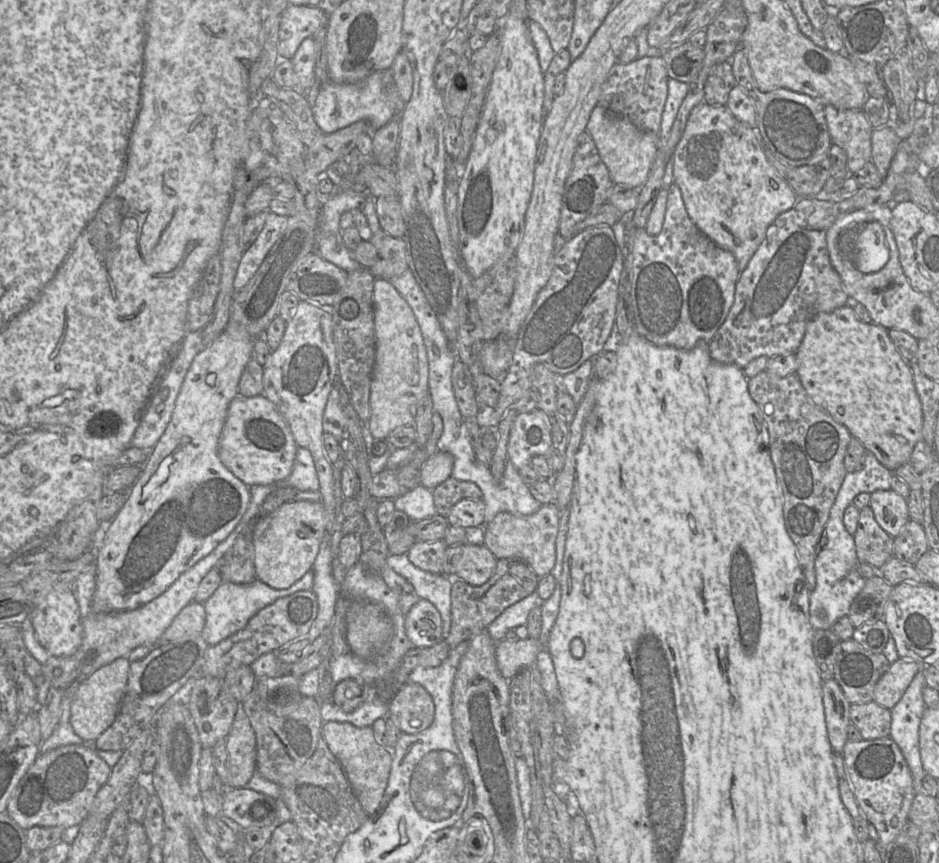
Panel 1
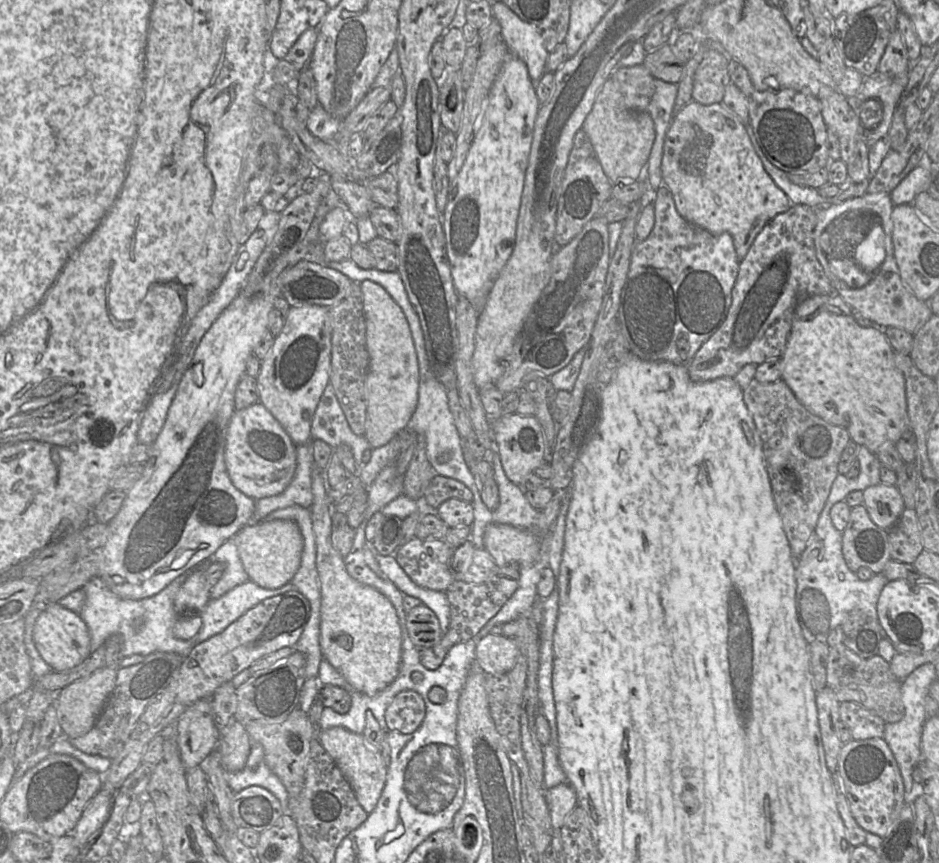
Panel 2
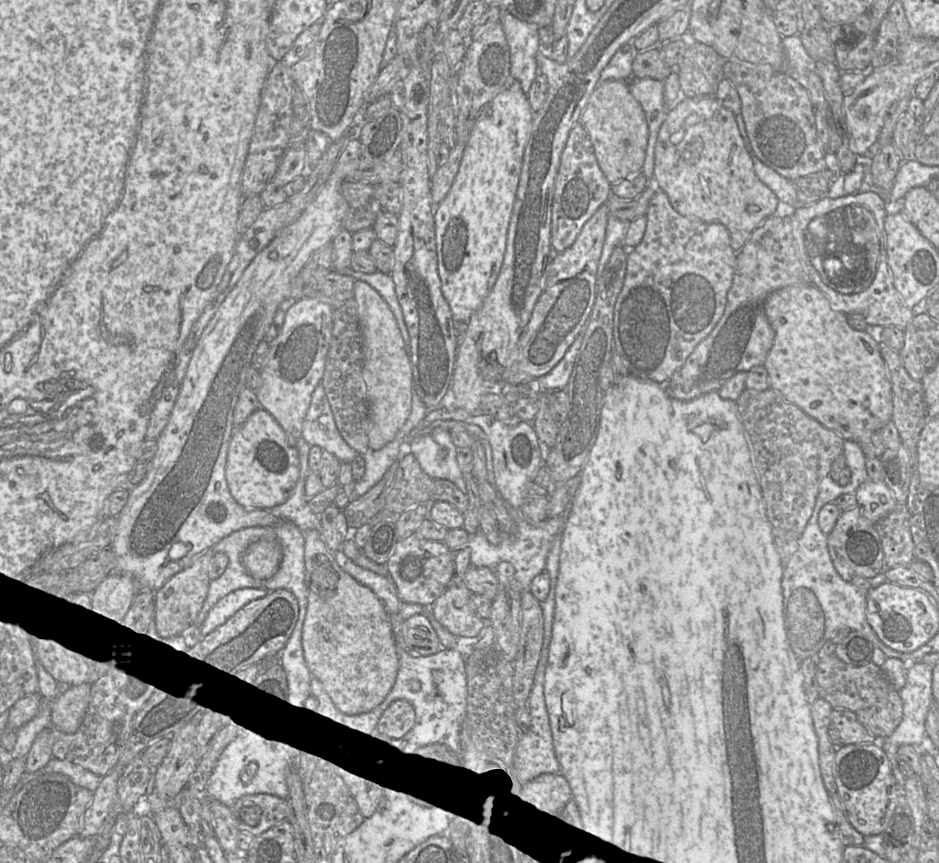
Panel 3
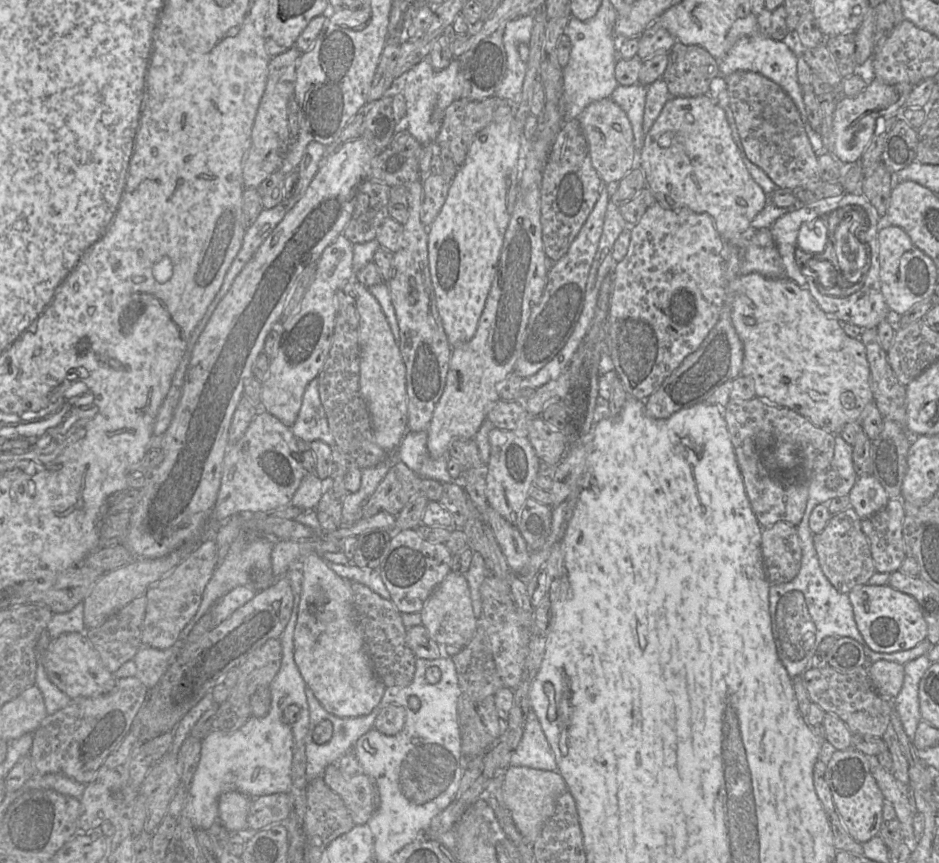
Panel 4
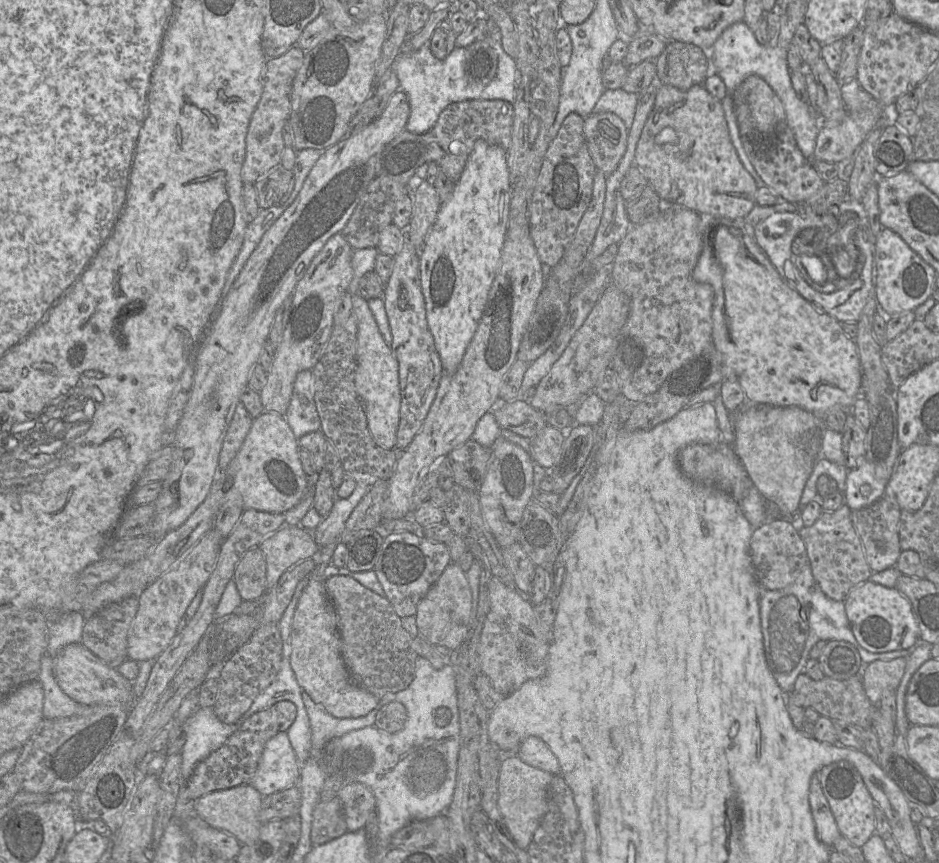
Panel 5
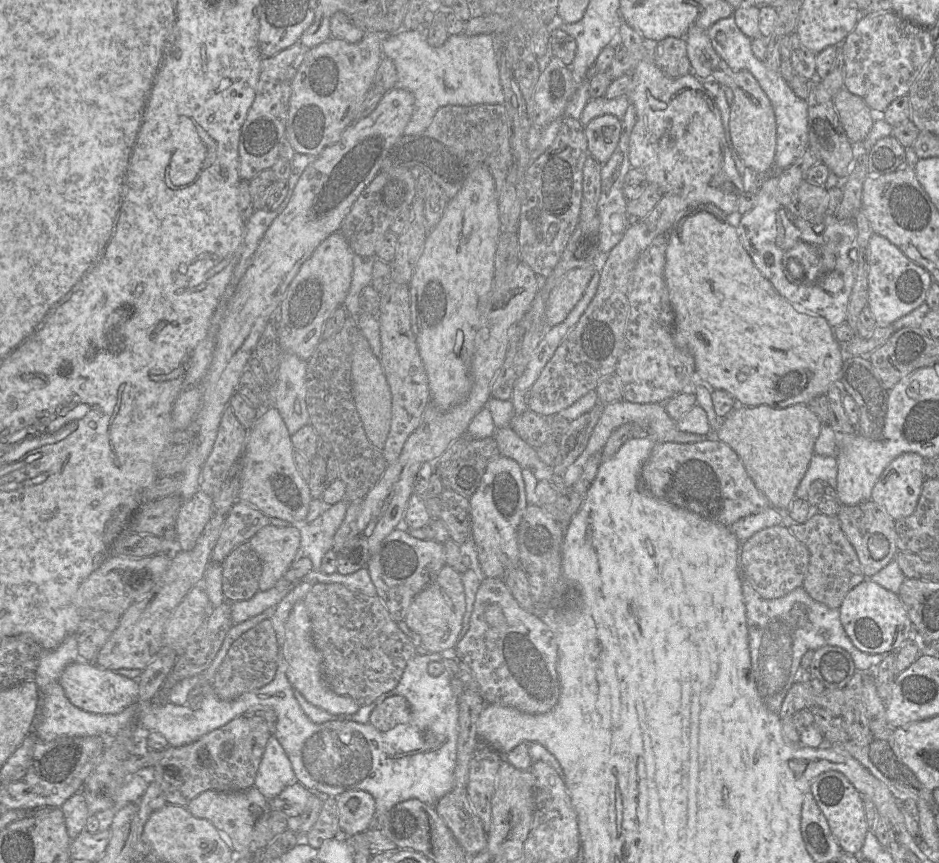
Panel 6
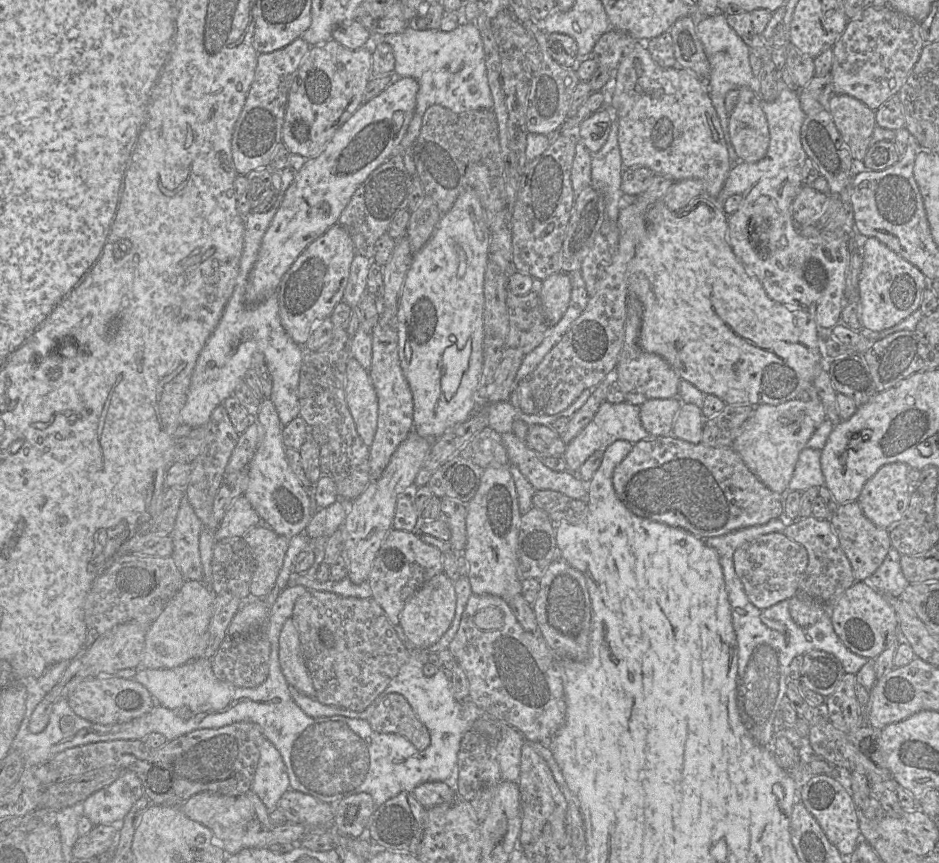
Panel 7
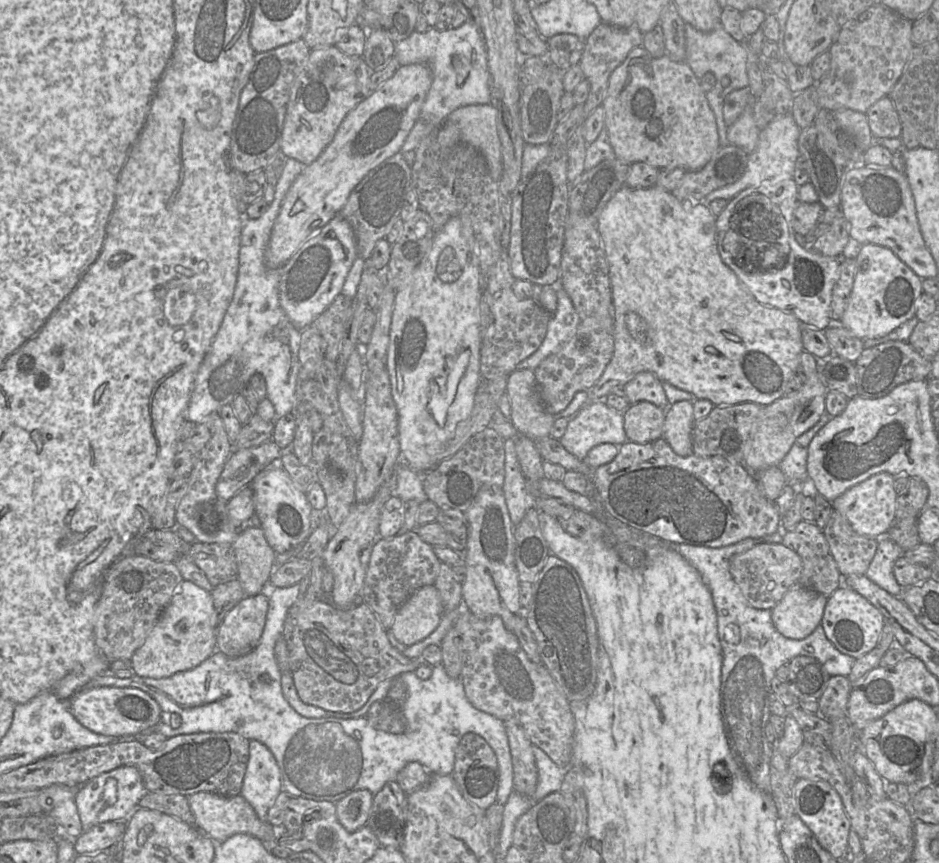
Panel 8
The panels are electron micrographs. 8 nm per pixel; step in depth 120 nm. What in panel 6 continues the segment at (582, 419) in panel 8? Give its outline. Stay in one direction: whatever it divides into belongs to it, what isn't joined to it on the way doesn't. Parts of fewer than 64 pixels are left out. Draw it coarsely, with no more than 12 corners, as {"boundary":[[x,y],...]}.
{"boundary":[[621,399],[604,405],[588,444],[567,468],[571,489],[589,458],[626,423],[658,442],[693,443],[704,437],[677,429],[662,403]]}

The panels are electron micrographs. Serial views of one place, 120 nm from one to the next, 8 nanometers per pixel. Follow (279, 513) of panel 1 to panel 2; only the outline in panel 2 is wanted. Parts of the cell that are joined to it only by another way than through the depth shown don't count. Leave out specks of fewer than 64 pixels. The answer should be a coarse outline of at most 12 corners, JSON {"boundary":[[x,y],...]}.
{"boundary":[[290,520],[248,523],[236,544],[249,579],[291,582],[303,537]]}

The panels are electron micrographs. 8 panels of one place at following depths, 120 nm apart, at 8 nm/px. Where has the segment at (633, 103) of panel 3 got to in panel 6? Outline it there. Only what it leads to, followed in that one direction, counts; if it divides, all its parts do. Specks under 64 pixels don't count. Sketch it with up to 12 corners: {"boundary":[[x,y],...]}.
{"boundary":[[602,115],[584,131],[589,155],[605,164],[618,145],[621,120]]}

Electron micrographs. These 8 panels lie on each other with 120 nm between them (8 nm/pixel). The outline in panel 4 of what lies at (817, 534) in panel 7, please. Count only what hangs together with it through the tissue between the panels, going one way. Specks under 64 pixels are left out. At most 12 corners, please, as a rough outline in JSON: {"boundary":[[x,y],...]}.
{"boundary":[[852,506],[813,535],[821,570],[841,593],[876,572]]}

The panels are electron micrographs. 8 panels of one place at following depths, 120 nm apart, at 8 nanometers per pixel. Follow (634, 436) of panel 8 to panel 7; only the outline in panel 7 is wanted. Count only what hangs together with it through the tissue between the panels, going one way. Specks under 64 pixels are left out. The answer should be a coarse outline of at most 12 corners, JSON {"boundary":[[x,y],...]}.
{"boundary":[[678,397],[640,405],[640,421],[651,436],[671,435],[682,405]]}

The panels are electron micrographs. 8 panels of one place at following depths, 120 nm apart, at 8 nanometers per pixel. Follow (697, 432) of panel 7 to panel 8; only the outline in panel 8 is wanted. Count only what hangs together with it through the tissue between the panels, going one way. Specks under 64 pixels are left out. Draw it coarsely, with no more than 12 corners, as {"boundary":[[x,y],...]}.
{"boundary":[[692,401],[666,410],[663,438],[681,457],[692,454]]}

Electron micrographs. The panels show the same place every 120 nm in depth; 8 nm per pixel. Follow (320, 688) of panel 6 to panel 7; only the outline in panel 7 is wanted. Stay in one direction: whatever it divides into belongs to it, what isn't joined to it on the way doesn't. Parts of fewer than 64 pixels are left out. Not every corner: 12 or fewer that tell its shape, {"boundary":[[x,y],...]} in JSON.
{"boundary":[[291,617],[279,634],[278,657],[288,684],[315,689]]}

